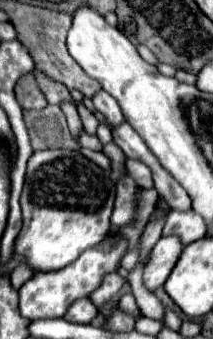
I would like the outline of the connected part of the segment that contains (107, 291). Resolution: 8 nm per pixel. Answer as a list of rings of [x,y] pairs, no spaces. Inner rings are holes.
[[[114,273],[114,275],[106,275],[102,287],[100,287],[94,295],[90,295],[90,299],[94,301],[96,307],[100,307],[100,305],[106,303],[108,299],[112,299],[112,297],[120,291],[122,285],[124,285],[124,279],[122,279],[122,277],[116,277],[116,273]]]

